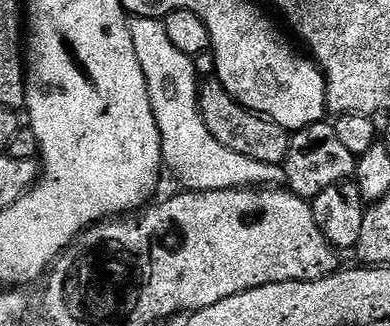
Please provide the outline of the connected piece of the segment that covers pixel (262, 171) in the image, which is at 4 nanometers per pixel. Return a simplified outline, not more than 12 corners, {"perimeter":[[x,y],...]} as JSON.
{"perimeter":[[162,19],[130,21],[163,139],[192,192],[279,186],[284,169],[217,142],[196,61]]}

